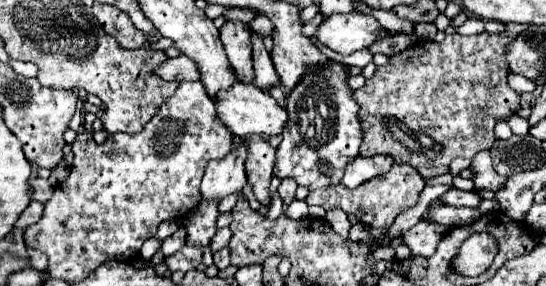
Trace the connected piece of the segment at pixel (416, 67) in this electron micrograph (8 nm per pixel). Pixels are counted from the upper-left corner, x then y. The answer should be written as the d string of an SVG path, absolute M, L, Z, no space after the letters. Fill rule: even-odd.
M507 24L503 34L447 34L443 42L421 40L393 54L385 66L377 66L373 78L353 92L361 108L361 156L391 154L395 162L409 164L425 178L433 178L447 174L453 158L471 160L477 152L489 150L495 140L495 124L519 110L521 94L507 86L505 46L525 28L529 26ZM389 120L397 122L397 130L403 130L403 140L391 134Z

